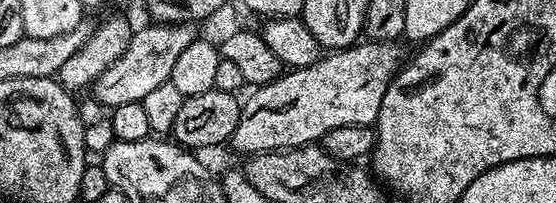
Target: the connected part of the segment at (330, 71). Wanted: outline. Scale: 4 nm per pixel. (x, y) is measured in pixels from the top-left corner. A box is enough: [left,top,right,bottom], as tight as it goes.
[232,41,404,156]

